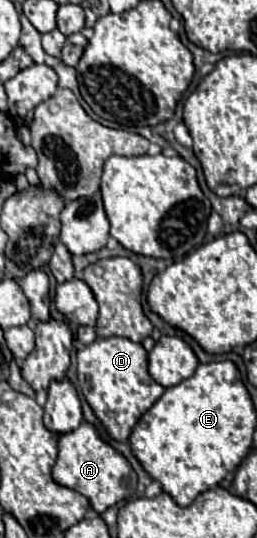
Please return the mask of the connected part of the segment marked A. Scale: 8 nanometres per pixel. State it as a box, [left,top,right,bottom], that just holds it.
[52,422,136,514]

